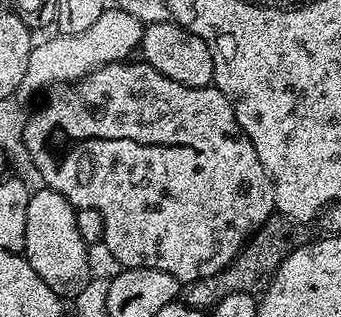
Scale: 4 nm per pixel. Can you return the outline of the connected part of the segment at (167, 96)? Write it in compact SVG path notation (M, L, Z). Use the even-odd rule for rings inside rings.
M120 62L103 65L93 72L72 83L56 85L46 98L45 105L37 113L30 115L25 121L24 148L29 152L30 160L42 175L44 187L55 190L67 198L67 202L74 208L94 208L103 214L105 223L106 248L115 259L121 263L122 269L140 268L148 270L154 268L157 272L166 272L180 282L207 278L207 274L215 274L226 268L234 258L241 253L250 236L256 232L267 218L275 212L275 190L273 180L263 170L263 162L259 162L259 154L255 154L255 146L251 146L251 138L239 126L235 118L235 110L231 102L216 86L208 88L188 88L179 82L171 82L167 74L159 74L149 64L138 62Z

